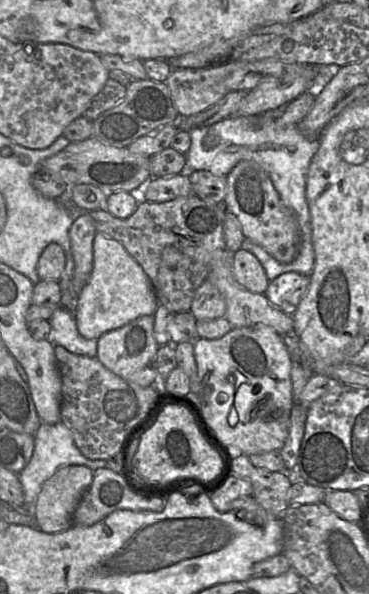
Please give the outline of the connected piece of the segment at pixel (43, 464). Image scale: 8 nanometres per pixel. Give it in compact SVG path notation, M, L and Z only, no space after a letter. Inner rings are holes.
M61 421L56 424L47 424L42 422L34 437L35 444L32 457L24 469L18 473L18 478L23 488L25 506L27 508L34 507L43 484L59 468L69 465L84 465L89 467L92 471L99 468L106 468L106 460L92 460L86 458L80 452L75 445L71 431Z

